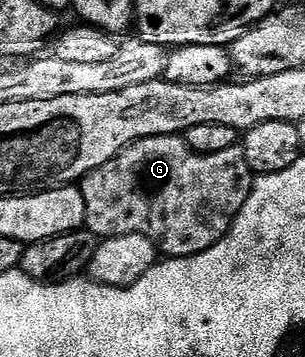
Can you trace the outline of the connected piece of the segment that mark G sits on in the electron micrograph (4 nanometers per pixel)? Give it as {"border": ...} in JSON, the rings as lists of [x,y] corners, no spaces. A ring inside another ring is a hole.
{"border":[[[182,135],[150,136],[134,140],[129,147],[121,149],[105,166],[97,166],[81,181],[85,198],[85,228],[97,237],[141,234],[155,243],[164,257],[196,256],[209,250],[237,218],[241,206],[249,198],[253,187],[253,173],[249,162],[245,162],[242,147],[217,150],[203,156],[194,152]]]}

